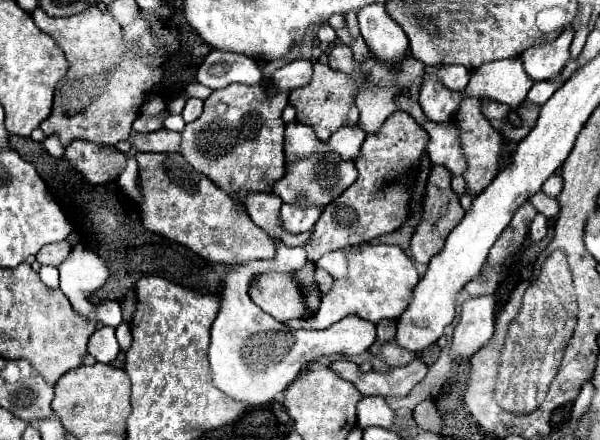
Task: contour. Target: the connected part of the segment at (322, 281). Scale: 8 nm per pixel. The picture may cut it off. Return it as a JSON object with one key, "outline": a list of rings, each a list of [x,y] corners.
{"outline":[[[317,270],[317,272],[315,272],[315,282],[317,282],[317,286],[319,286],[321,296],[325,296],[325,294],[333,288],[333,278],[331,278],[327,272],[323,272],[323,270]]]}

